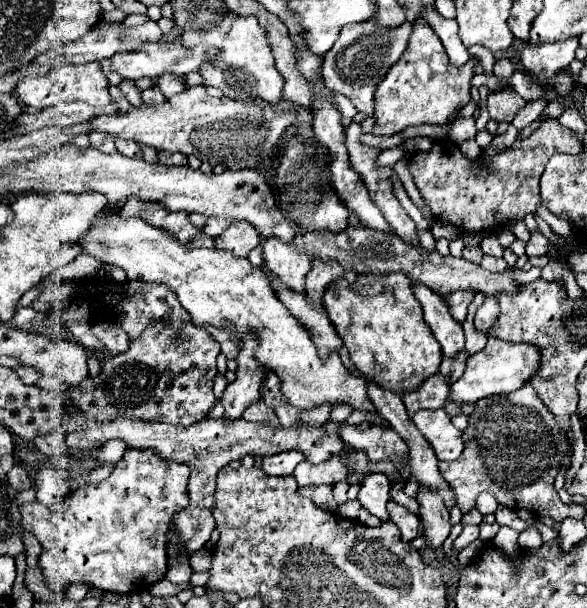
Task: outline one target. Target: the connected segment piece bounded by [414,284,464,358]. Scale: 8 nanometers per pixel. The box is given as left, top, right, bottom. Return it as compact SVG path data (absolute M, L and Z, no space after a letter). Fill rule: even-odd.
M414 284L414 294L422 304L426 324L442 346L442 354L446 358L452 358L456 352L464 350L462 326L450 316L450 310L440 304L440 298L430 288L424 288L420 284Z

